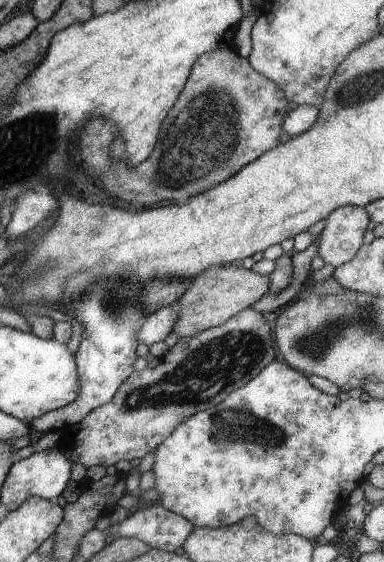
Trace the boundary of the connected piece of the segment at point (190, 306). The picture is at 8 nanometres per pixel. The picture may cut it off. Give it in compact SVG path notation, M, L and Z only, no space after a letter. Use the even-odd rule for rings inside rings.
M238 262L208 267L191 278L186 292L174 302L178 306L178 318L174 321L171 332L179 339L197 335L210 327L220 326L250 304L256 303L268 290L269 276L242 268Z

